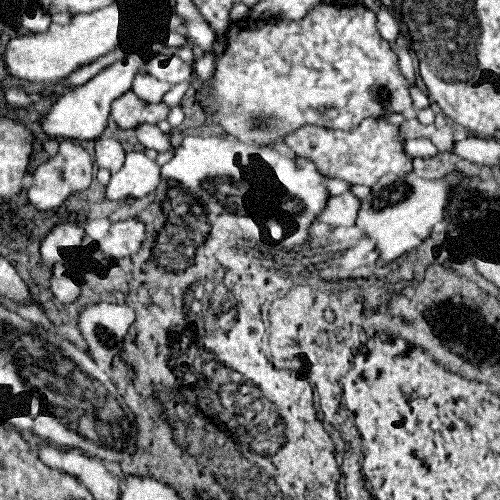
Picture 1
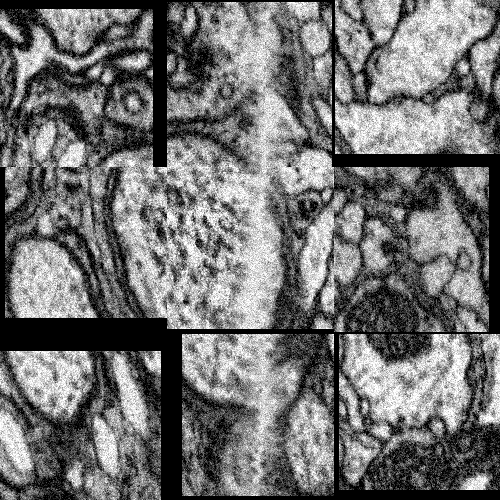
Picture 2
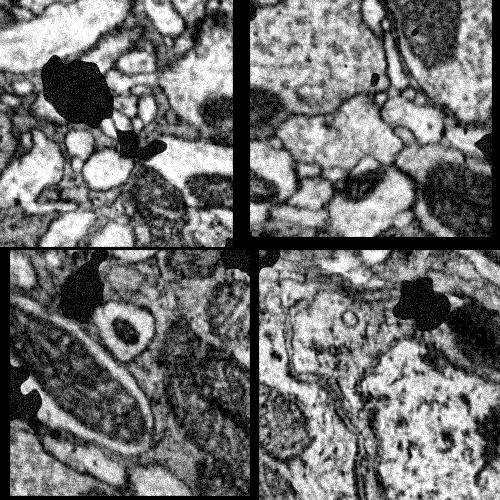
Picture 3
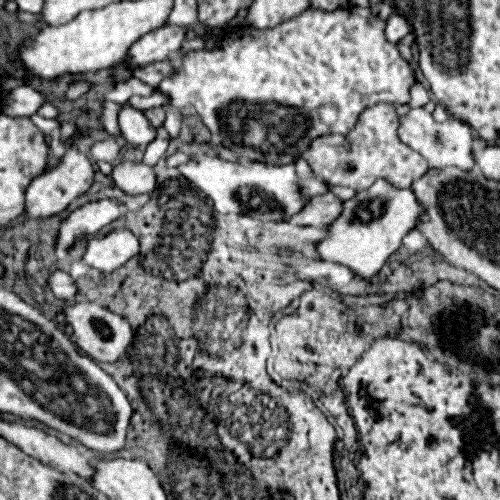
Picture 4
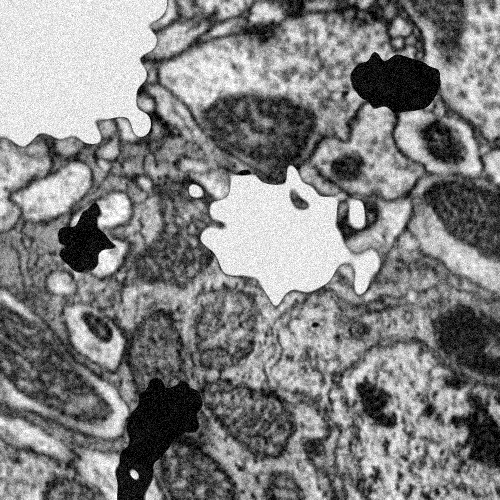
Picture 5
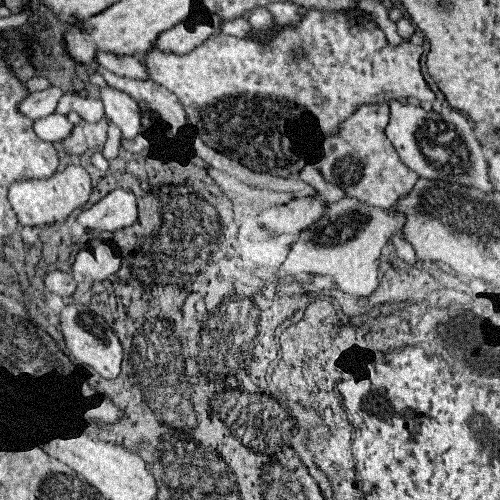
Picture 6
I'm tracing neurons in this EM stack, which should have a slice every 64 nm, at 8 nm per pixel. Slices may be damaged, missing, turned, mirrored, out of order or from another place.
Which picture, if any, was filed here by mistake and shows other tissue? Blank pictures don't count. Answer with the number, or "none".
2

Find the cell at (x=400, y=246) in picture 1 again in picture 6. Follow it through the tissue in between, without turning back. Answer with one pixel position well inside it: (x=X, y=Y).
(x=346, y=243)

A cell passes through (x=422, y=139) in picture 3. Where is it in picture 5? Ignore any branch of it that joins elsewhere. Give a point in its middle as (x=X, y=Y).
(x=459, y=154)

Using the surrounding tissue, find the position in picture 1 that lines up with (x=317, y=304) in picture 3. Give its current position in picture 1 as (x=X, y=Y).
(x=298, y=301)

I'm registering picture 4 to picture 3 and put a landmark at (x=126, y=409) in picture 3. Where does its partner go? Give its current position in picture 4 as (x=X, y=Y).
(x=106, y=410)

